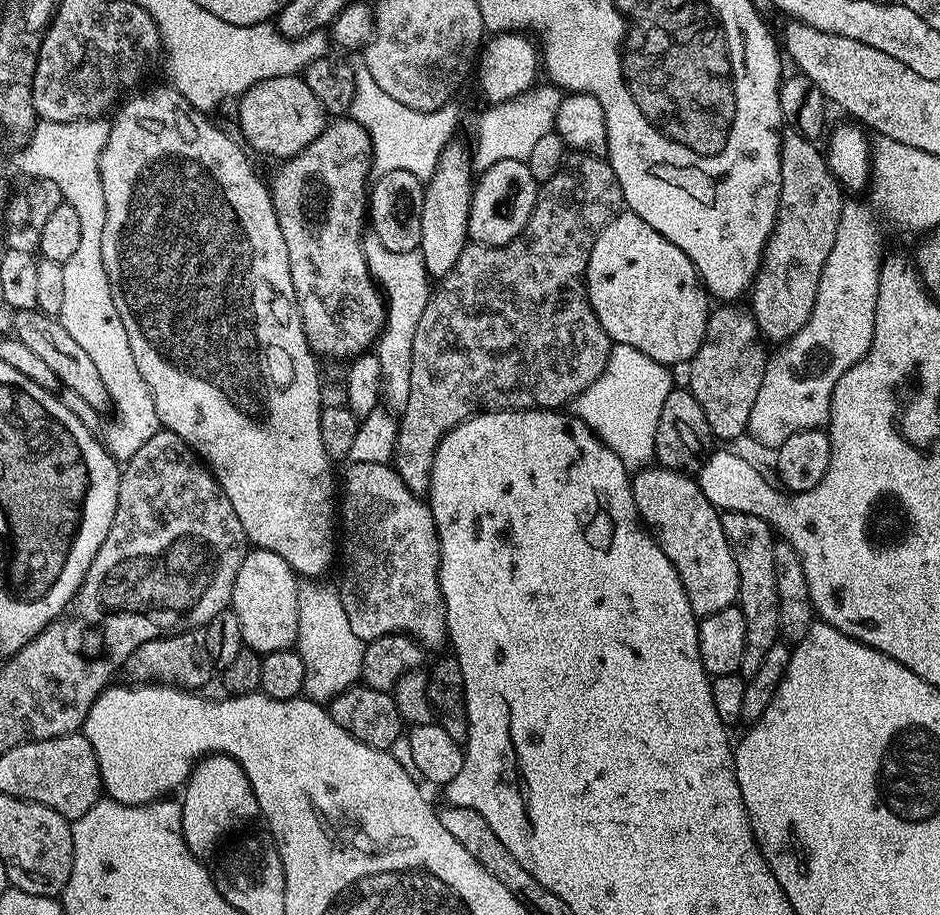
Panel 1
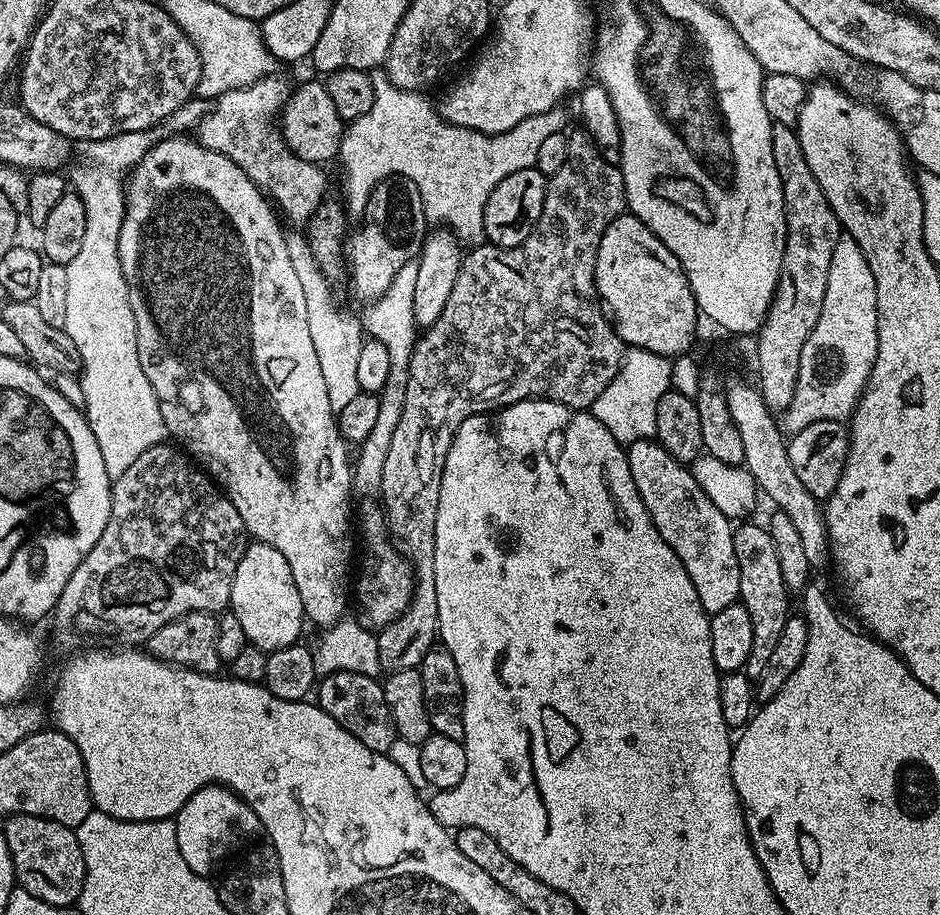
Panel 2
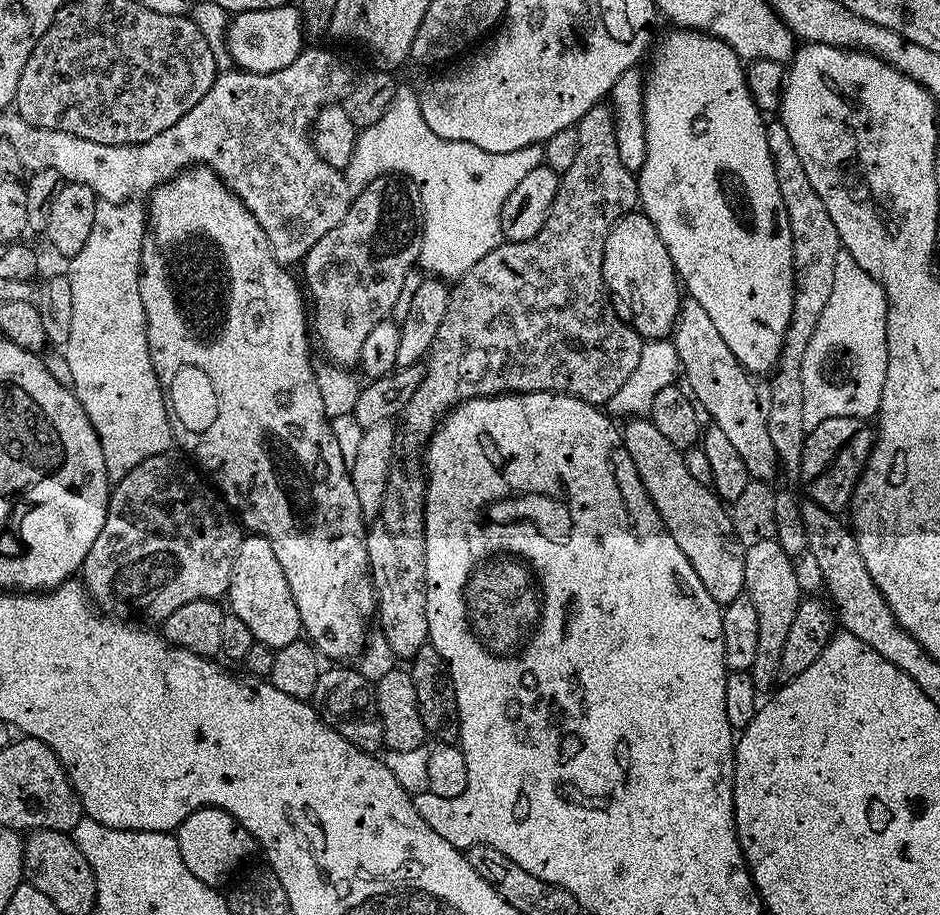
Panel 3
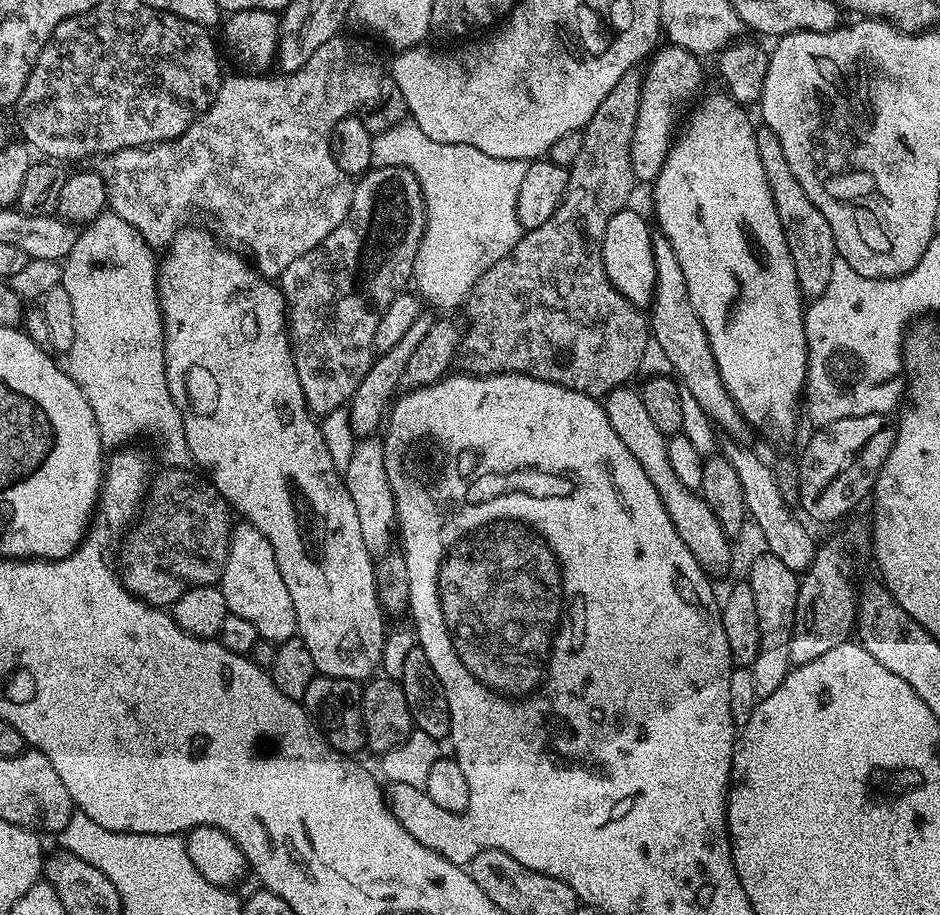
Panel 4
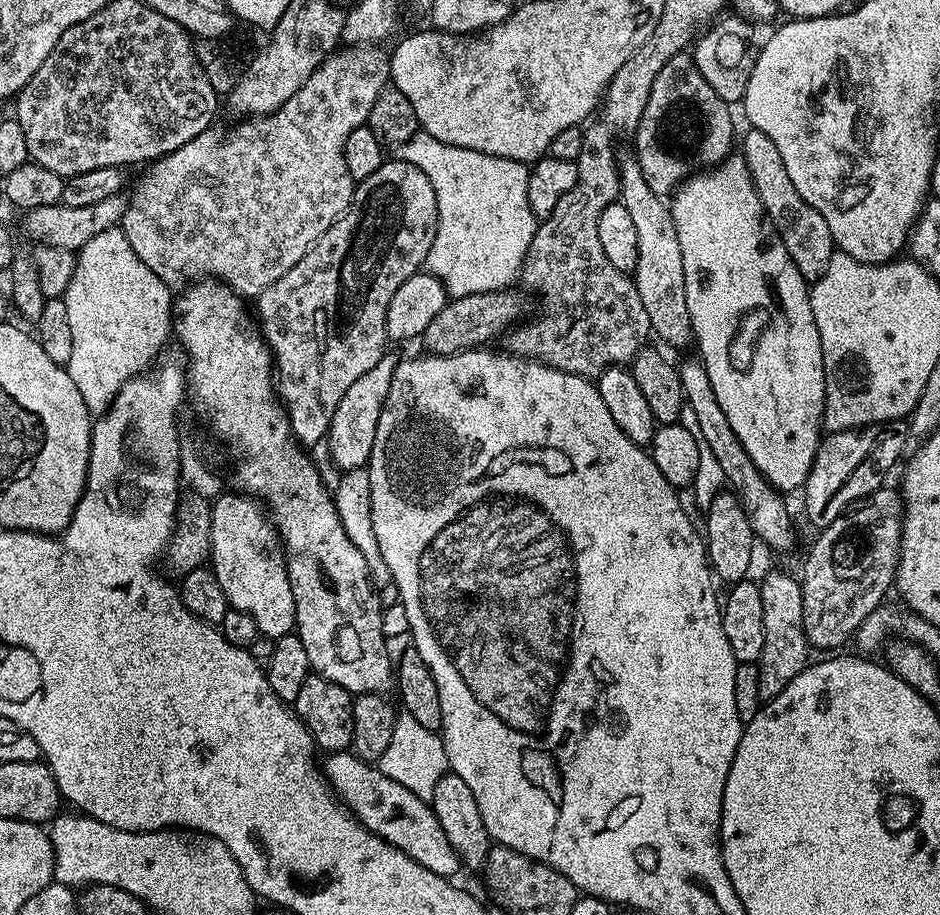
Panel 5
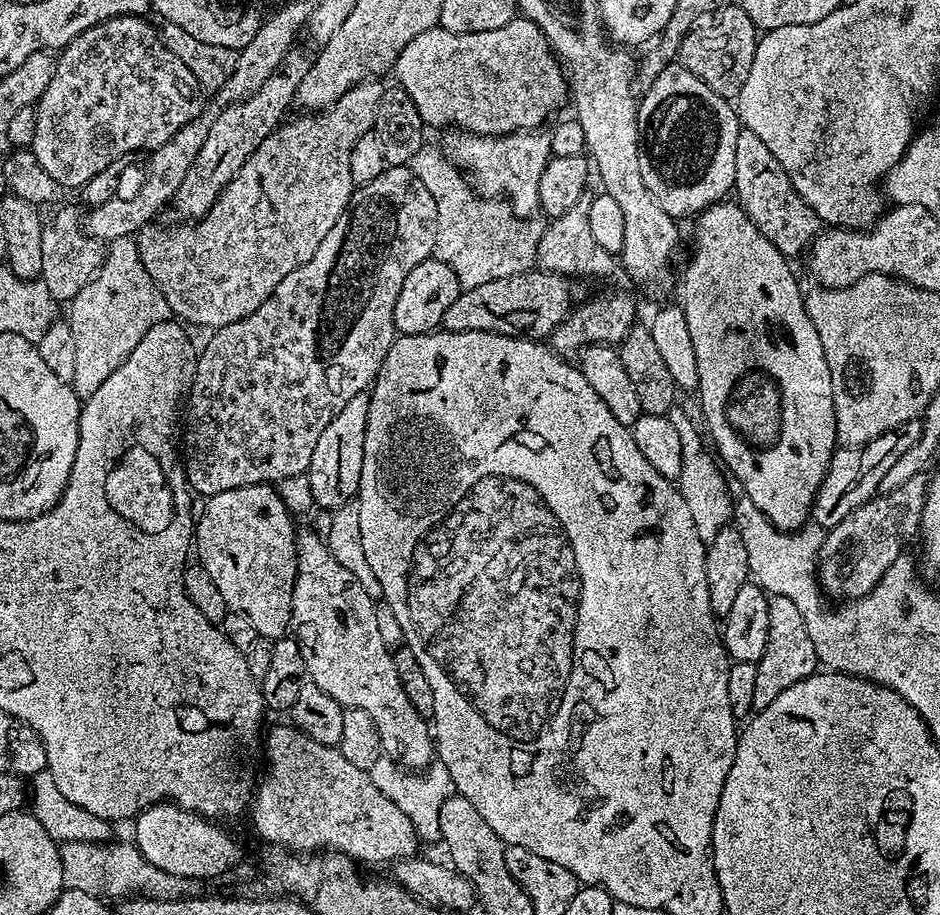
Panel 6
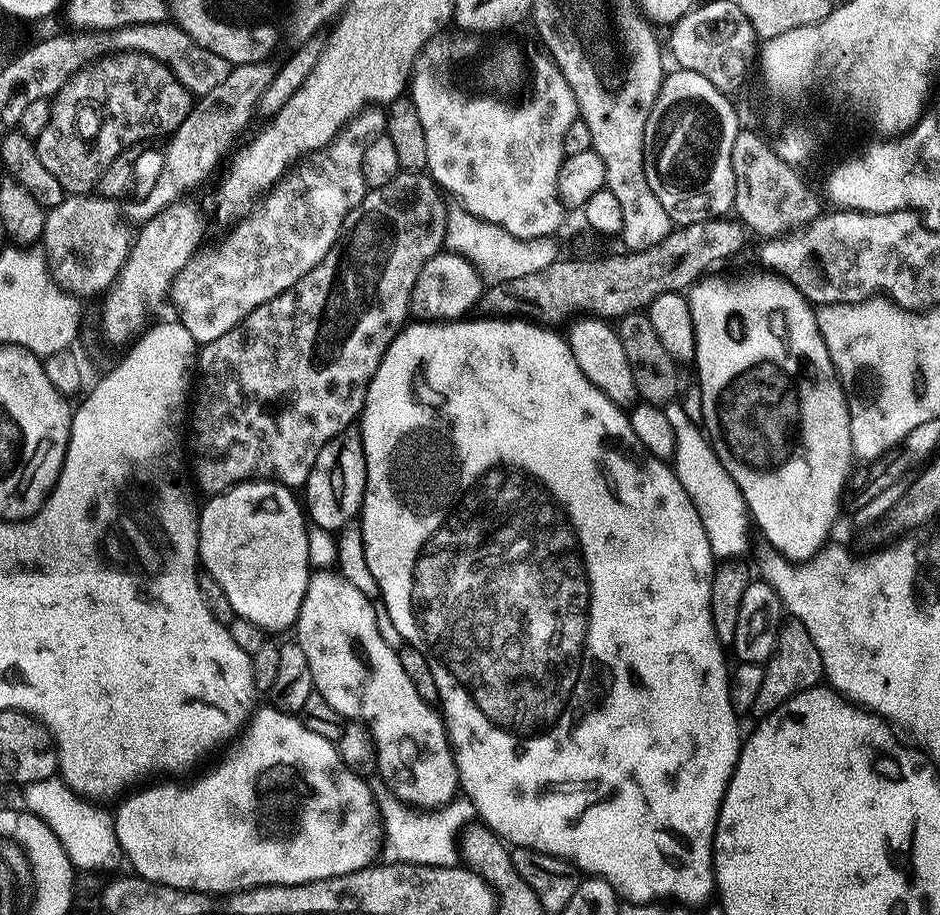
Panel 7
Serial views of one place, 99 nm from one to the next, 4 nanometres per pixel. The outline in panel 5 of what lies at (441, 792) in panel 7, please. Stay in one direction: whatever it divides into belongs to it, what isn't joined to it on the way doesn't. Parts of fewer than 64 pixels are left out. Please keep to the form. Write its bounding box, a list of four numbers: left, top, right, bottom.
[172,278,394,694]

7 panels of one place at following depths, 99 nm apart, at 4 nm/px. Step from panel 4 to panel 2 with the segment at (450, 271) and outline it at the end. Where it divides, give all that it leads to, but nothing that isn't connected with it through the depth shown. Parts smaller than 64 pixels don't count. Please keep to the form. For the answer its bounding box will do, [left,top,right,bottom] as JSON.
[338,71,568,245]

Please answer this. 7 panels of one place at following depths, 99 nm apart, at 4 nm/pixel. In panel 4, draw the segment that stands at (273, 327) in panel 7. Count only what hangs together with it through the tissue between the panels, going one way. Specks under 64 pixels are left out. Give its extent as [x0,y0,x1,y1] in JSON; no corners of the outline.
[278,166,425,418]

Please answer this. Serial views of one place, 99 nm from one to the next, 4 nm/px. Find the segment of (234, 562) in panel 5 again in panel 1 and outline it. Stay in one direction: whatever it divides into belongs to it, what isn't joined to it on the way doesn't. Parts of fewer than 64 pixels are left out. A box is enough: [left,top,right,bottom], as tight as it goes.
[230,548,300,654]

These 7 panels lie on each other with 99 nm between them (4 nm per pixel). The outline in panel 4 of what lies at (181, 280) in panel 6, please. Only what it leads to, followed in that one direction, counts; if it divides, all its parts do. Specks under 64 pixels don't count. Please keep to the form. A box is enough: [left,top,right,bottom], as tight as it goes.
[94,34,386,278]

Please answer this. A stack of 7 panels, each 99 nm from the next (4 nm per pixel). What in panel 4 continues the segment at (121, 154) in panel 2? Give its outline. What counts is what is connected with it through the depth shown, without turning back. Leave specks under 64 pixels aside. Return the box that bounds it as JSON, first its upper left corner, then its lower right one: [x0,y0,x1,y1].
[62,210,193,468]

